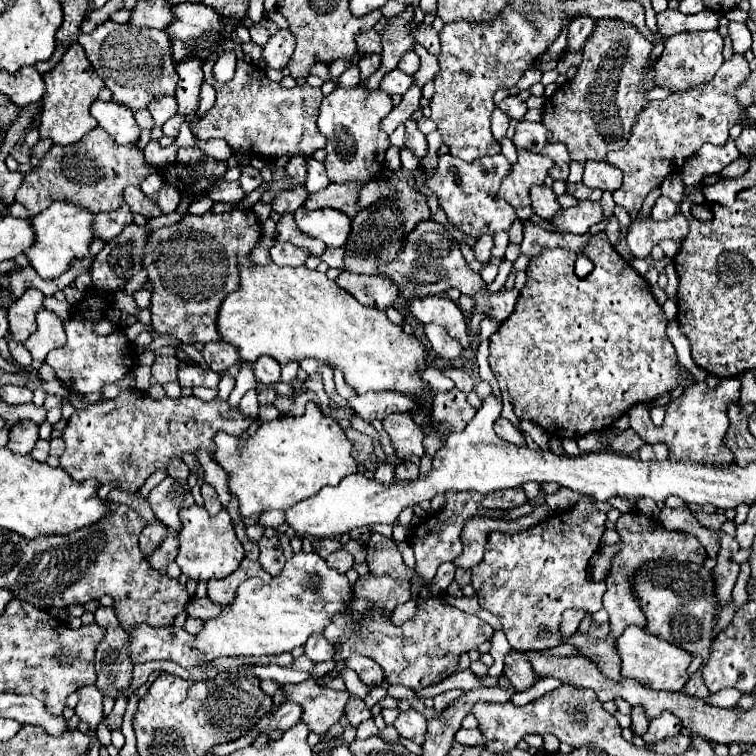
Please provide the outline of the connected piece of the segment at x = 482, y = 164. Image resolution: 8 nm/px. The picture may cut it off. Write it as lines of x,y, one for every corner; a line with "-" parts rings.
451,154
439,156
437,170
433,174
425,174
425,186
437,196
439,208
445,212
447,222
465,232
467,236
479,238
483,234
495,234
501,230
509,230
509,226
517,220
515,208
507,202
497,200
497,192
501,180
511,172
511,164
503,154
485,156
473,162
463,162

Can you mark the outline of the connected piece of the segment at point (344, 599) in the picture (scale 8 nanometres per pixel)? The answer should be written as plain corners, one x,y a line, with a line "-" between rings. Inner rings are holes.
295,554
279,576
271,582
263,582
259,578
245,580
235,594
235,602
225,606
221,616
207,620
201,632
197,634
195,648
205,652
207,660
217,660
221,656
263,656
263,654
283,654
301,648
311,634
323,634
323,630
331,624
335,614
351,614
349,602
355,598
353,586
345,578
345,574
335,572
327,566
327,562
317,554

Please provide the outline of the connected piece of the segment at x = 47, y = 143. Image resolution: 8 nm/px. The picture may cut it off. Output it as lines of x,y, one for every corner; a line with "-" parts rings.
45,138
45,140
39,140
33,148
31,148
31,166
37,166
43,156
49,152
49,148
53,146
53,140
51,138

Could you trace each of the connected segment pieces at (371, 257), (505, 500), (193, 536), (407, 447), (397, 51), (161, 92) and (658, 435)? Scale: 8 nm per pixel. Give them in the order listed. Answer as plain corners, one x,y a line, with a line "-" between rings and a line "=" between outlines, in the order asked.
405,168
397,170
387,180
387,184
393,188
393,192
387,196
381,196
377,202
373,202
369,208
361,210
353,218
351,234
347,238
347,244
343,246
345,256
343,256
341,270
353,272
353,274
369,274
369,276
377,274
379,276
381,274
379,266
393,262
401,254
405,240
415,230
415,226
429,218
427,196
415,188
415,178
409,170
=
521,486
509,488
509,490
499,490
499,492
493,492
493,494
487,494
487,496
481,496
477,492
447,492
445,498
447,498
447,504
445,504
447,508
443,508
435,516
429,516
419,526
415,526
415,530
411,534
411,542
409,542
413,552
415,552
415,560
417,560
413,578
419,578
425,586
433,582
433,576
443,562
453,562
463,554
463,546
461,546
459,536
461,536
461,528
465,526
465,522
469,518
473,518
479,510
485,510
485,508
511,510
511,508
523,506
527,502
525,490
=
191,506
179,512
183,528
175,534
179,540
179,552
175,562
179,564
181,572
193,580
211,580
211,578
225,578
243,560
243,546
235,538
233,522
225,510
217,516
209,516
203,506
=
395,412
383,420
385,432
393,440
393,448
399,458
407,458
411,452
415,456
425,456
425,432
423,426
419,426
413,420
411,412
=
413,6
407,8
407,12
403,12
401,16
395,16
391,20
391,24
385,28
383,32
383,60
381,60
381,66
377,72
373,72
361,86
365,86
367,90
377,90
383,76
391,70
397,68
397,62
399,58
411,50
411,44
413,44
413,36
409,34
407,30
407,24
409,20
413,18
=
111,20
97,26
91,34
81,34
77,42
85,48
95,72
113,92
113,102
131,110
147,108
153,98
173,96
177,88
177,70
171,56
171,40
165,30
133,28
131,24
115,24
=
739,378
721,380
715,390
709,390
705,382
697,382
685,388
685,392
667,406
665,422
655,426
649,418
647,404
637,404
629,410
629,426
651,444
665,444
671,460
691,460
697,464
733,464
733,452
725,446
725,434
729,428
727,408
739,400

